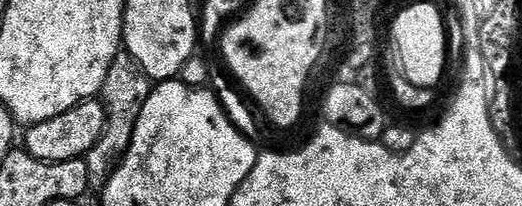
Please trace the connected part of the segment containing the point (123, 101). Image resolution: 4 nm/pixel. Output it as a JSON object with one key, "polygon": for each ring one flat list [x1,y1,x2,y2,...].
{"polygon":[[122,52,115,56,99,95,99,101,105,105,103,136,99,136,99,144,95,144,95,148,91,148,91,152,84,157,90,187,104,187,115,169,115,163,124,158,131,144,135,124,139,124,139,112,143,112,143,104,147,104,154,85,153,79,147,76,147,72,143,72,143,68,139,68,139,64,131,55]]}

